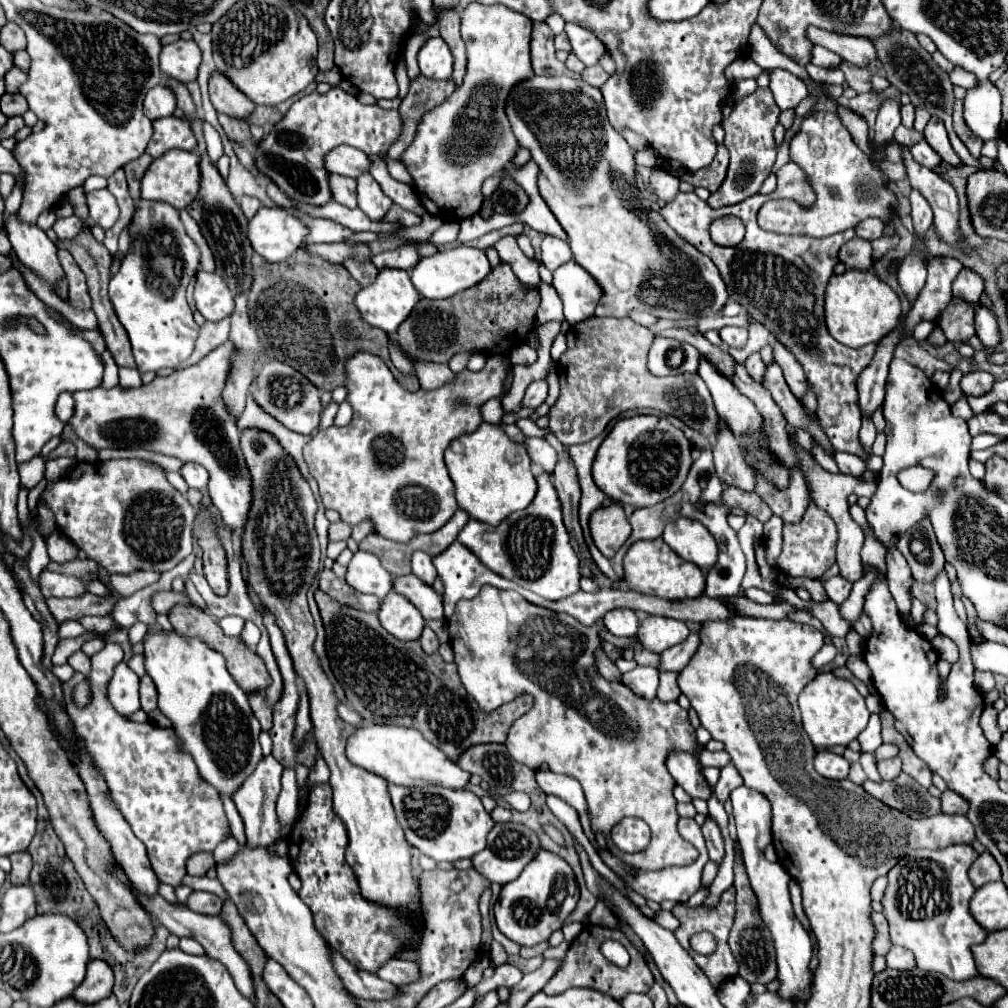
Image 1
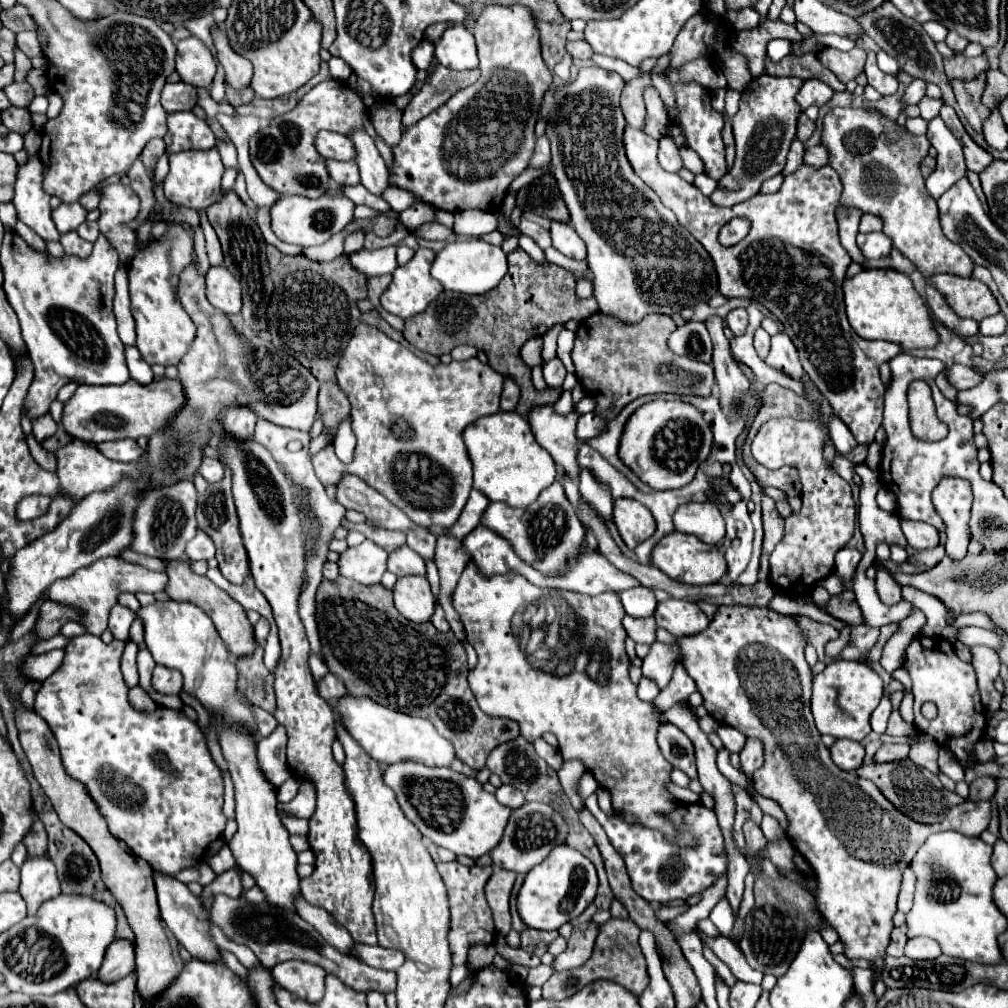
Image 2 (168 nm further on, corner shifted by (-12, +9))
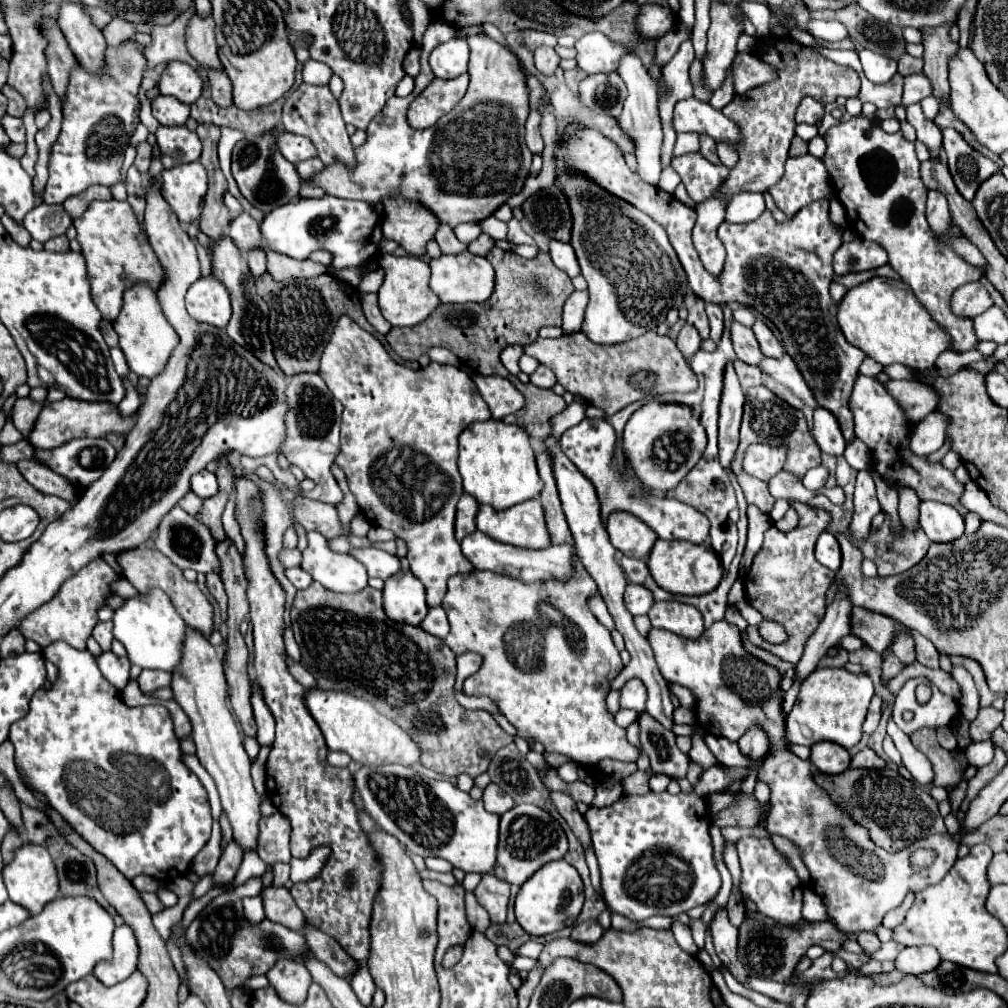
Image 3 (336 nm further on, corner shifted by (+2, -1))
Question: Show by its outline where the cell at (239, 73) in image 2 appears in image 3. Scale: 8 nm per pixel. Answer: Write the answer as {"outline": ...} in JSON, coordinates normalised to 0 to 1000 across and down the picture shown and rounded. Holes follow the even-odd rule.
{"outline":[[[190,15],[185,27],[185,47],[187,53],[200,64],[208,68],[220,68],[216,59],[216,47],[212,39],[212,19],[210,15],[198,17]]]}

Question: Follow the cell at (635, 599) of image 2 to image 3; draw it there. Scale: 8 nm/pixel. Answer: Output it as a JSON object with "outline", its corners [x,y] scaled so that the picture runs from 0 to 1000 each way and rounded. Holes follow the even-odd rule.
{"outline":[[[625,578],[619,588],[619,598],[627,610],[641,610],[649,598],[649,590],[639,580]]]}

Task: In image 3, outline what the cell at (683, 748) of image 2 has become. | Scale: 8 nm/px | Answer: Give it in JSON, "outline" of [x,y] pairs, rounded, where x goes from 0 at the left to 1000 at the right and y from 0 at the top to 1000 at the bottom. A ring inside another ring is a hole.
{"outline":[[[643,707],[633,711],[635,719],[635,739],[645,751],[645,759],[651,767],[665,771],[679,771],[683,763],[683,749],[679,749],[671,739],[671,729],[659,723]]]}

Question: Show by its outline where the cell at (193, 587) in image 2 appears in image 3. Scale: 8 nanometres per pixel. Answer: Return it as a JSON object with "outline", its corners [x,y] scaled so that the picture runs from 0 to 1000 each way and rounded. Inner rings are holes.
{"outline":[[[145,541],[145,543],[137,543],[137,545],[129,545],[129,547],[121,547],[117,549],[117,561],[121,563],[121,570],[139,586],[143,588],[149,582],[159,582],[171,596],[171,600],[175,602],[175,606],[181,610],[181,614],[185,616],[185,620],[200,626],[200,628],[208,628],[210,626],[210,600],[206,598],[206,594],[200,590],[200,586],[196,584],[194,578],[188,578],[183,574],[181,564],[177,564],[169,555],[165,555],[161,549],[157,549],[157,545]]]}

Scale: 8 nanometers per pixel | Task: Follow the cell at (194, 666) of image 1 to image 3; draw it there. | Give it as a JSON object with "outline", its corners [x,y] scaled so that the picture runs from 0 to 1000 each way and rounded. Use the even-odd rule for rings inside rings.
{"outline":[[[147,584],[145,588],[137,588],[135,592],[125,594],[121,602],[113,604],[111,616],[113,632],[119,632],[117,636],[125,642],[131,660],[171,668],[171,664],[177,660],[177,654],[181,652],[179,644],[185,628],[185,618],[181,616],[181,612],[177,612],[173,600],[169,600],[169,594],[161,584]]]}

